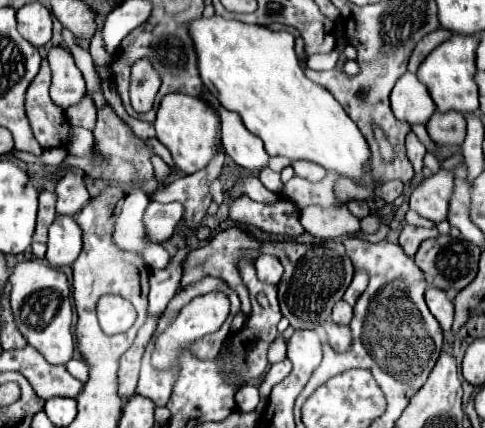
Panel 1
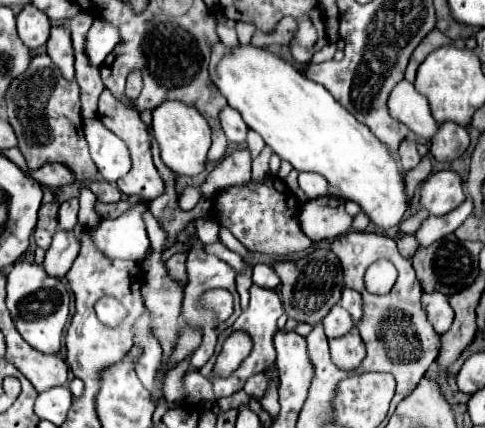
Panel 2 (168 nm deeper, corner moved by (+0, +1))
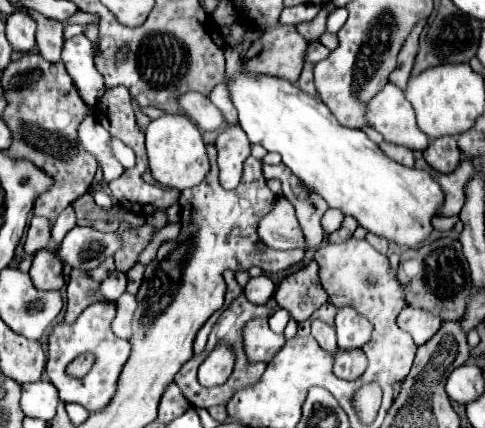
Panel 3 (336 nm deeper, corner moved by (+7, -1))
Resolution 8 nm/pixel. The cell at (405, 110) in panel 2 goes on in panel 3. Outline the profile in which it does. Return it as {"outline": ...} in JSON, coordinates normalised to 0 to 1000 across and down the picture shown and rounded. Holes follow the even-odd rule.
{"outline":[[[800,194],[759,241],[755,278],[763,297],[771,297],[792,320],[792,329],[833,339],[849,353],[874,353],[887,334],[882,315],[858,292],[845,236],[837,236],[833,213],[816,199]]]}

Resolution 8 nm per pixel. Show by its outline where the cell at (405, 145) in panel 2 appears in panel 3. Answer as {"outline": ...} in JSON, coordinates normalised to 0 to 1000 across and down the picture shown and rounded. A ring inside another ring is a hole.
{"outline":[[[788,329],[784,334],[784,348],[816,381],[833,386],[833,390],[854,390],[854,362],[841,343],[829,343],[829,339],[808,339],[800,329]]]}

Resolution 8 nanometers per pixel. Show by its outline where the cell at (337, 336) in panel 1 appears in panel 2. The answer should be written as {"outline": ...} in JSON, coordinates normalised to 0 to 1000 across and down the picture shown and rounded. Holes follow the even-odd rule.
{"outline":[[[732,764],[715,783],[699,792],[682,792],[678,811],[682,811],[687,848],[707,867],[736,862],[753,839],[753,801]]]}

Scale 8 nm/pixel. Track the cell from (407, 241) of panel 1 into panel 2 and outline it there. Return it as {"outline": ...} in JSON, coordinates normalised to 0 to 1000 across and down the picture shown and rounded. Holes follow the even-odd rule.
{"outline":[[[831,549],[831,554],[823,554],[819,558],[819,577],[823,577],[823,591],[843,605],[856,591],[856,582],[860,582],[856,549]]]}

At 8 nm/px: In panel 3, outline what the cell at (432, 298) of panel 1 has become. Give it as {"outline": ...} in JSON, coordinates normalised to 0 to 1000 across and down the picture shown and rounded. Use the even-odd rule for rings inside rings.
{"outline":[[[837,713],[821,736],[821,764],[849,783],[858,806],[878,801],[911,759],[911,741],[866,717]]]}

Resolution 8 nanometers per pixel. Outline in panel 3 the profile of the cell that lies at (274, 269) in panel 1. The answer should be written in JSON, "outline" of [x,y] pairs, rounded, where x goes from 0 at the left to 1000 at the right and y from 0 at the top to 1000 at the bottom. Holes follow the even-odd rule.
{"outline":[[[532,643],[532,647],[511,652],[511,661],[503,671],[503,689],[511,694],[511,703],[540,713],[540,708],[553,708],[565,675],[569,675],[569,666],[561,661],[561,652],[553,643]]]}

